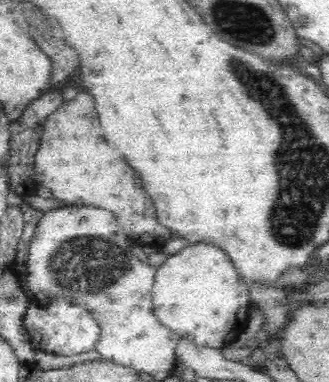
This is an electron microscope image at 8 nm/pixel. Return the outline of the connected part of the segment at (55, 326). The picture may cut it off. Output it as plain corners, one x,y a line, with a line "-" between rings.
59,293
46,296
42,301
32,299
23,315
22,325
35,350
57,356
77,356
83,352
91,352
102,336
101,325
94,313

